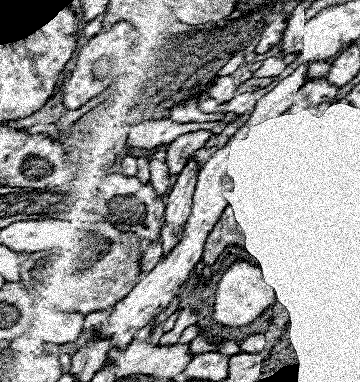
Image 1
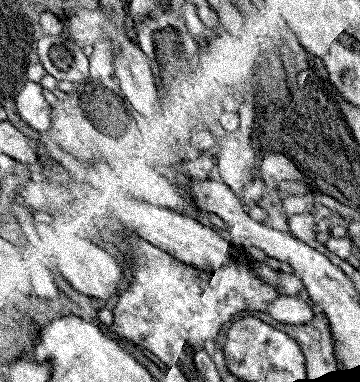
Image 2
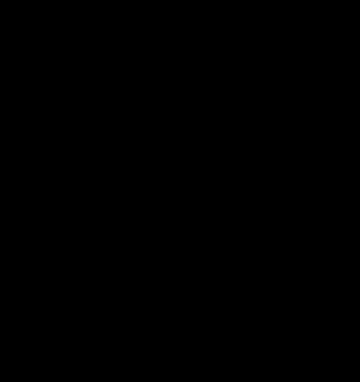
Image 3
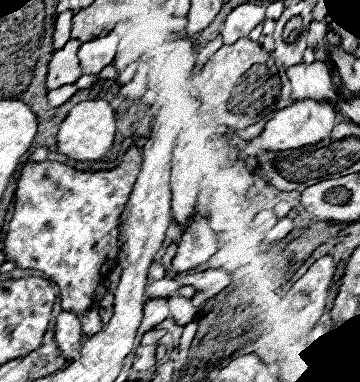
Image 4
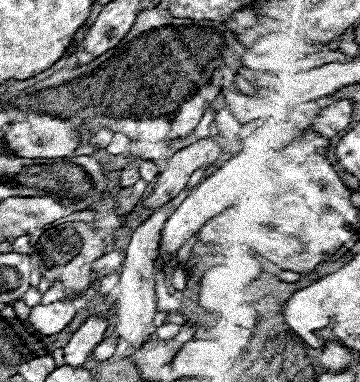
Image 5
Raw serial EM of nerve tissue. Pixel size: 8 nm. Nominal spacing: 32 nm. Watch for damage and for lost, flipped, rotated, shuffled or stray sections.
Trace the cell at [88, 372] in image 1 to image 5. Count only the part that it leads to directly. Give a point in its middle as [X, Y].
[81, 343]

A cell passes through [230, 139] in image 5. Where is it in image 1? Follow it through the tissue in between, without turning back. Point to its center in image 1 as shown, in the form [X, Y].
[222, 87]

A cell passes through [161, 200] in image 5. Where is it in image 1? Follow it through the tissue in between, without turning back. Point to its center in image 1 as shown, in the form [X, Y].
[178, 151]

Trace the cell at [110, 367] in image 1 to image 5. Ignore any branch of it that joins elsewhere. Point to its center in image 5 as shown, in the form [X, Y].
[104, 350]

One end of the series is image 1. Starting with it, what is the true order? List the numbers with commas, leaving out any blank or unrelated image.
1, 4, 2, 5

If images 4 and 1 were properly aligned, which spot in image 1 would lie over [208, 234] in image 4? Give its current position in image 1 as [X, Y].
[171, 161]

